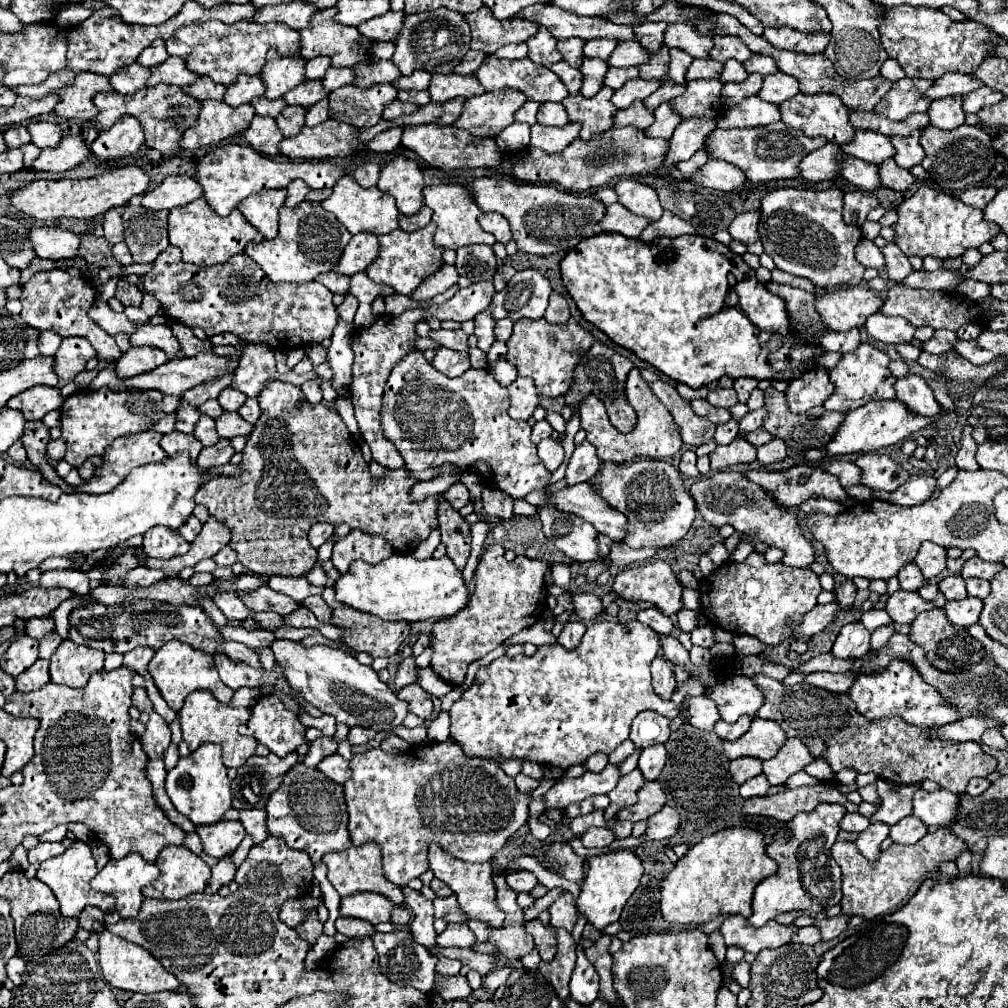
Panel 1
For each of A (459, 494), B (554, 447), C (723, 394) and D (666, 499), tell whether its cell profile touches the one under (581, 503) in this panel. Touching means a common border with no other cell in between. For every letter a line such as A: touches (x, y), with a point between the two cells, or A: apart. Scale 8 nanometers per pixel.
A: apart
B: apart
C: apart
D: touches (612, 507)

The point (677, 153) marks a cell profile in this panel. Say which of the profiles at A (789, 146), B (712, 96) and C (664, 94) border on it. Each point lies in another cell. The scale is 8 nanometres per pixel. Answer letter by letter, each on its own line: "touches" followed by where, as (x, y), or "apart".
A: touches (708, 136)
B: touches (698, 118)
C: apart

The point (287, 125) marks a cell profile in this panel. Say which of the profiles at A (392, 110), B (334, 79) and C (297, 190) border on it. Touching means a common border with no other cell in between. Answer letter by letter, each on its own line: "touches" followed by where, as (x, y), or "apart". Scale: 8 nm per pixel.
A: apart
B: apart
C: apart

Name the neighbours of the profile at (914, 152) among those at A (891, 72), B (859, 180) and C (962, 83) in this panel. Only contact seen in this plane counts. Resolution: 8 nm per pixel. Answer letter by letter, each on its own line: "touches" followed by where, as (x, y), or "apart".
A: apart
B: apart
C: apart

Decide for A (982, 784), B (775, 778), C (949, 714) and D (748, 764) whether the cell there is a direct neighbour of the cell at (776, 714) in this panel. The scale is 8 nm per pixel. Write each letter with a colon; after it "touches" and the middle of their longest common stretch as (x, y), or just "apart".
A: touches (971, 779)
B: touches (804, 745)
C: touches (882, 718)
D: apart

